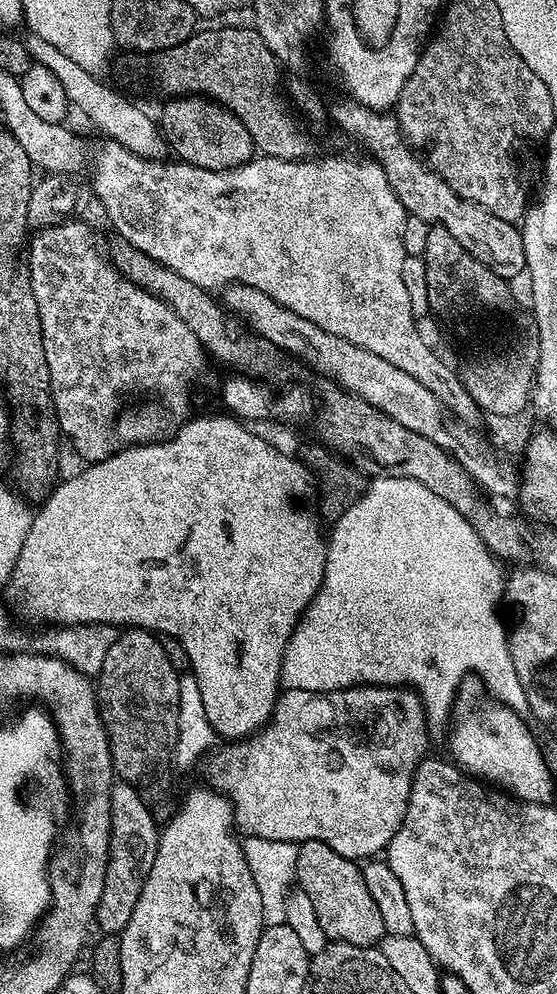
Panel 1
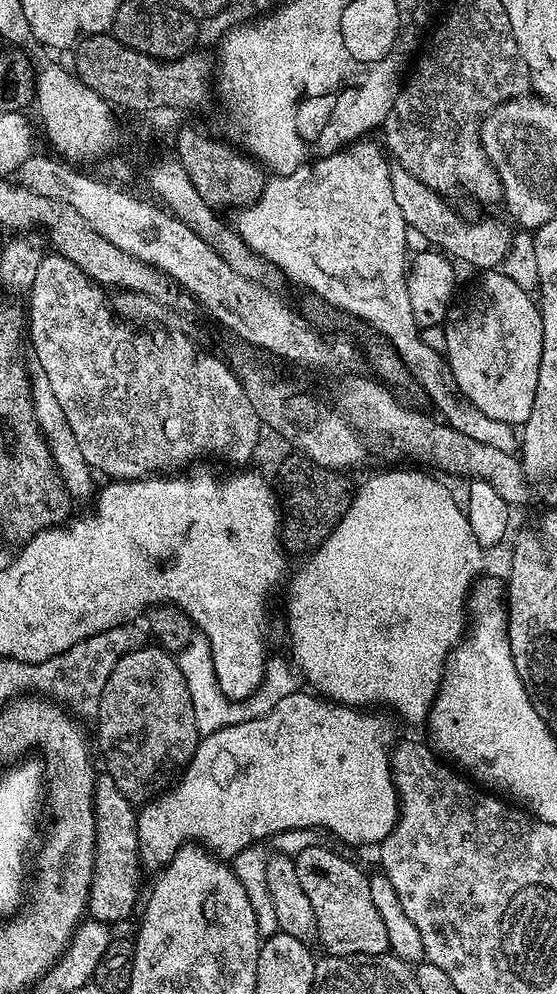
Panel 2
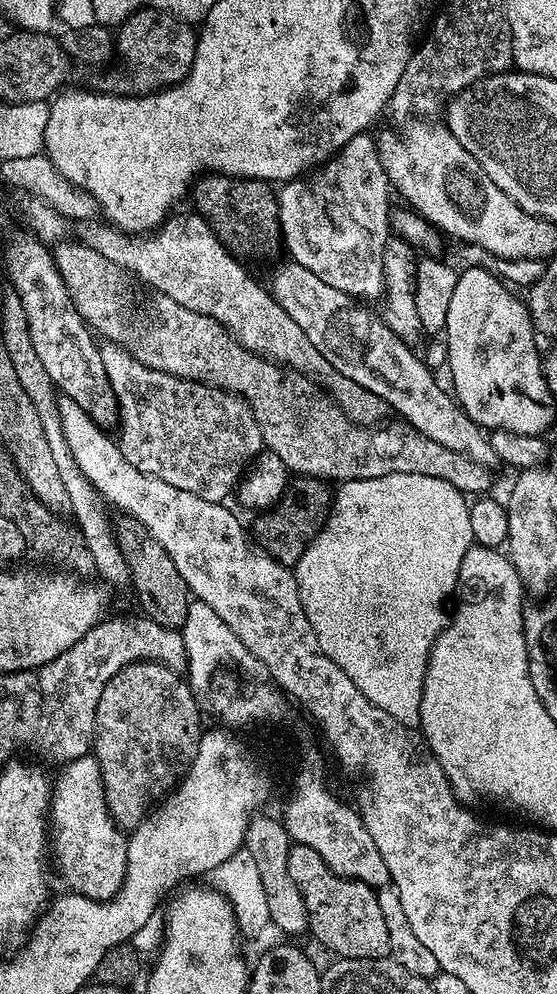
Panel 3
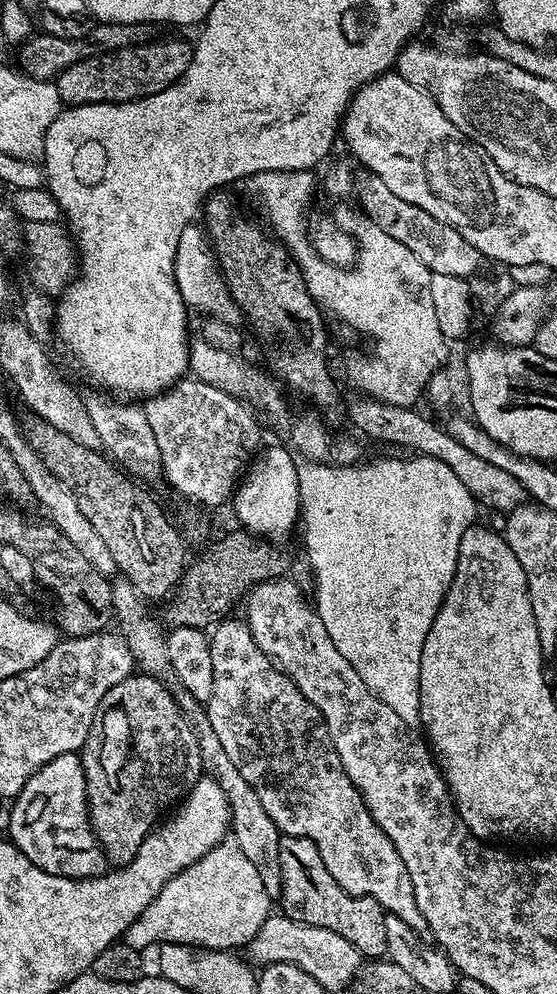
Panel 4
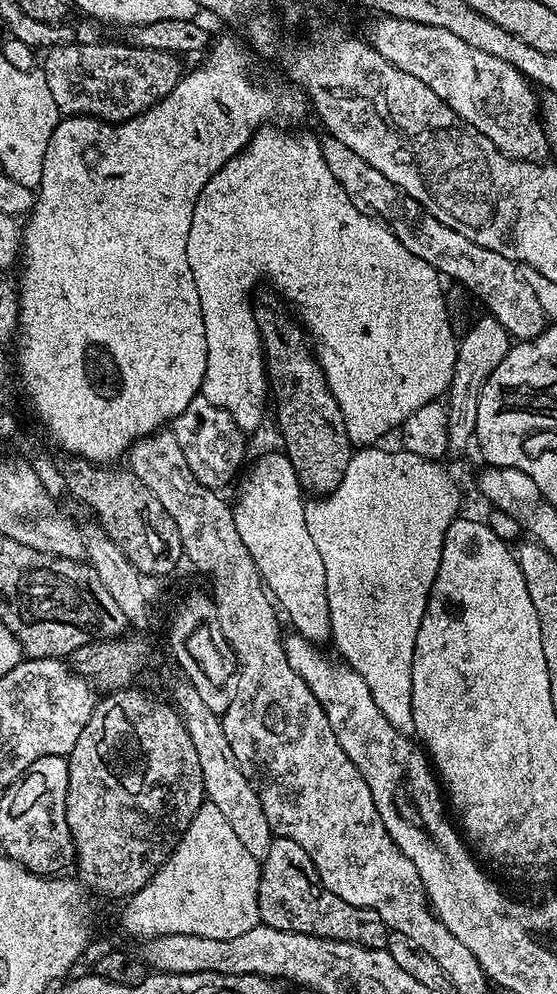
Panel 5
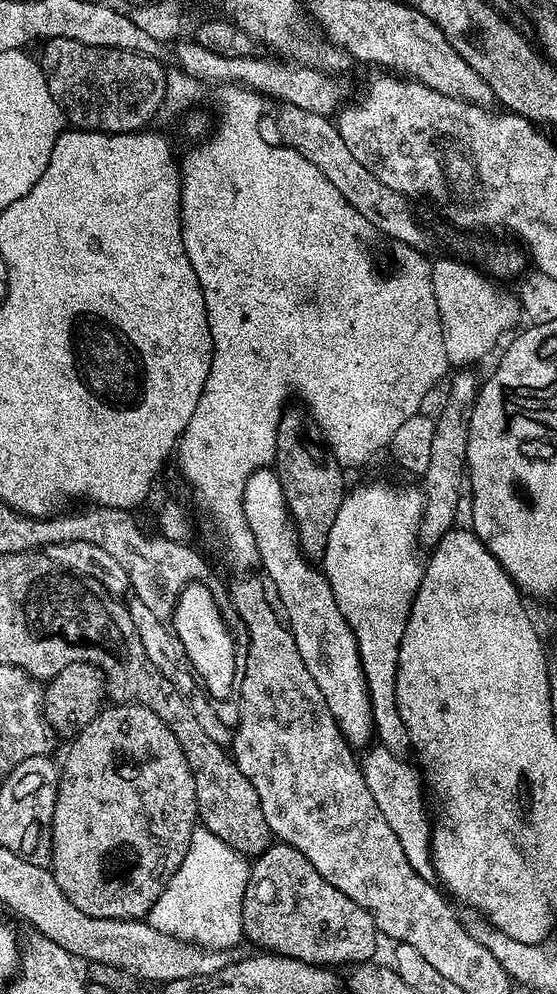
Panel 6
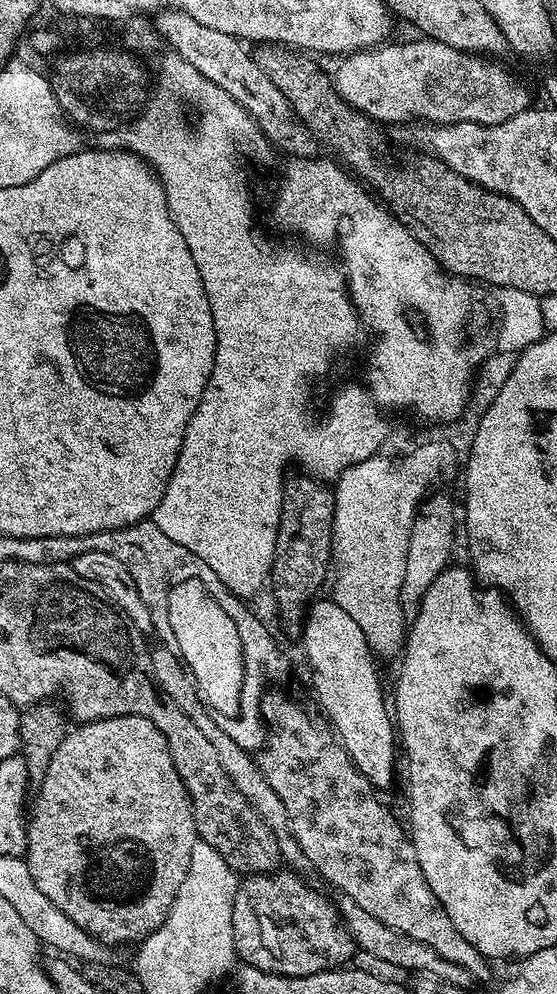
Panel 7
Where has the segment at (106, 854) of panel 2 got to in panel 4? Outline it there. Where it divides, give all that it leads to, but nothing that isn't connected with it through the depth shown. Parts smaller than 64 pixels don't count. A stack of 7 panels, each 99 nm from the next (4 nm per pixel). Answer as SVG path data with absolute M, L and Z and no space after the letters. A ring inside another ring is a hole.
M77 753L58 754L58 758L43 764L28 779L26 786L22 786L11 804L7 839L19 852L26 854L34 866L46 874L71 880L89 880L92 876L105 875L110 861L96 843L92 823L88 820L86 774Z

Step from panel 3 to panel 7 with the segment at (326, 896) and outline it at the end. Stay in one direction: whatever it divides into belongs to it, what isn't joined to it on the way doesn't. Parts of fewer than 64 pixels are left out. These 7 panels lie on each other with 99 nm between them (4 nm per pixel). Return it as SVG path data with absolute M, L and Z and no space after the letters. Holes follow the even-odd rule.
M277 870L266 876L247 877L237 887L234 898L234 946L236 955L249 968L266 970L279 976L309 976L319 972L330 972L345 967L355 957L358 949L352 939L339 907L319 896L312 888L304 885L299 871Z

